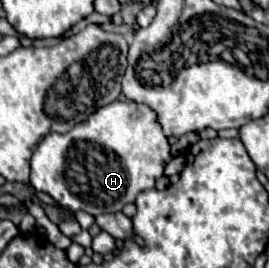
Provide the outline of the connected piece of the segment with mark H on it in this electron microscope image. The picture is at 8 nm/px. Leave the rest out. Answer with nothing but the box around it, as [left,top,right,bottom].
[31,100,173,216]

